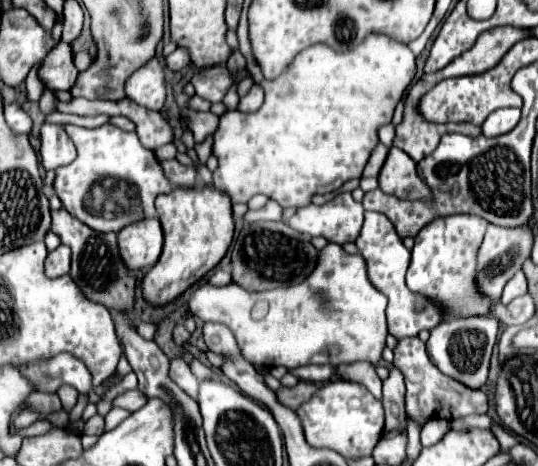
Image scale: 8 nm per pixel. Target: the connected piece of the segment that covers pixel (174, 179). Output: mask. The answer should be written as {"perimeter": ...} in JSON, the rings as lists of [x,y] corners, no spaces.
{"perimeter":[[[175,158],[173,160],[163,160],[161,166],[163,166],[163,172],[173,186],[185,186],[185,188],[195,186],[197,174],[195,174],[193,166],[183,166]]]}

